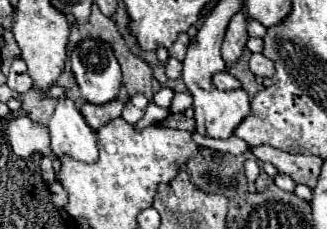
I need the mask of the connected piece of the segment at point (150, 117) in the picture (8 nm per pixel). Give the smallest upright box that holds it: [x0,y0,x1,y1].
[136,104,172,130]

